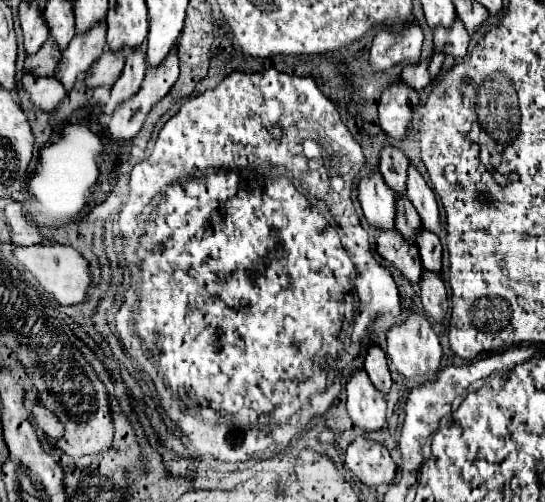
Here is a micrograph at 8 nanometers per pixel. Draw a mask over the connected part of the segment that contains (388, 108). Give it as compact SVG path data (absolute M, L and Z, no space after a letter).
M395 82L383 90L379 102L379 120L381 128L389 138L403 140L407 126L411 122L413 110L419 104L419 94L405 82Z

